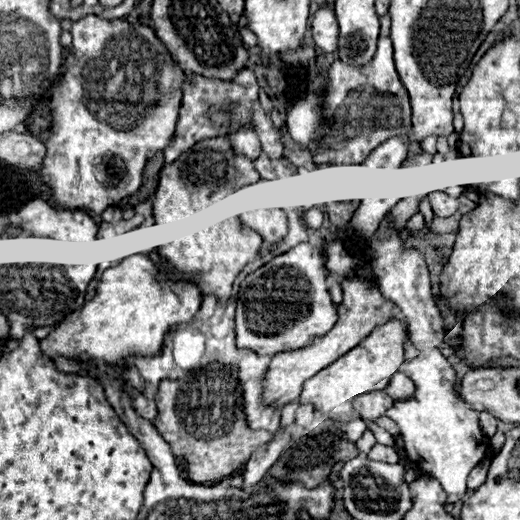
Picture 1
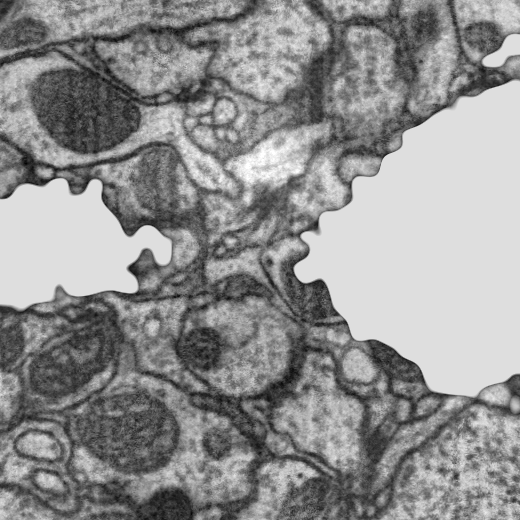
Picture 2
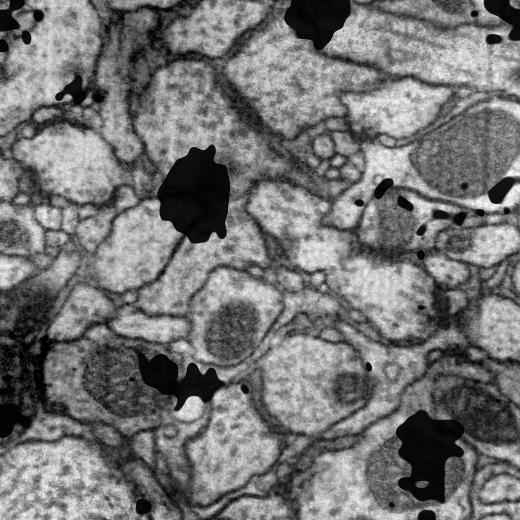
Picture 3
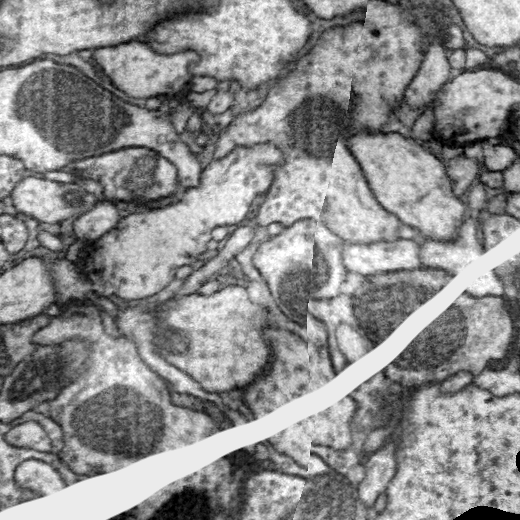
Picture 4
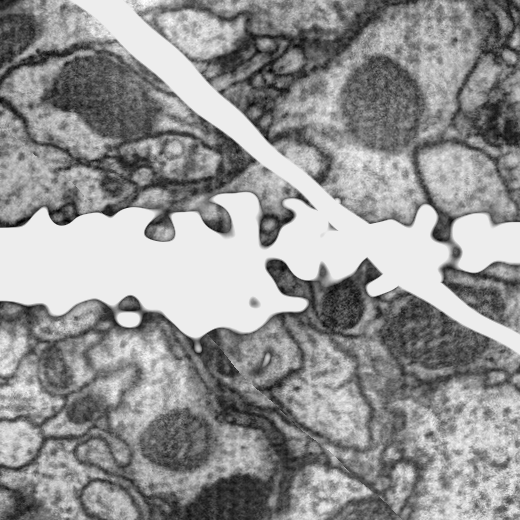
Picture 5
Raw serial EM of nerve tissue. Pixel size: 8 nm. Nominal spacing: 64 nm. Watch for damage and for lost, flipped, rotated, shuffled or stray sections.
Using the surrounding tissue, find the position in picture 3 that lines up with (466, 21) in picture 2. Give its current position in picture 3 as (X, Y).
(85, 56)

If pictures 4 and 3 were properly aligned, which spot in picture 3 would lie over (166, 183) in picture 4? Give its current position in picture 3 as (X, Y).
(372, 223)

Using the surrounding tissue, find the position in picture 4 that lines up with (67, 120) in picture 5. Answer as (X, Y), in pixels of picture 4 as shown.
(24, 132)

